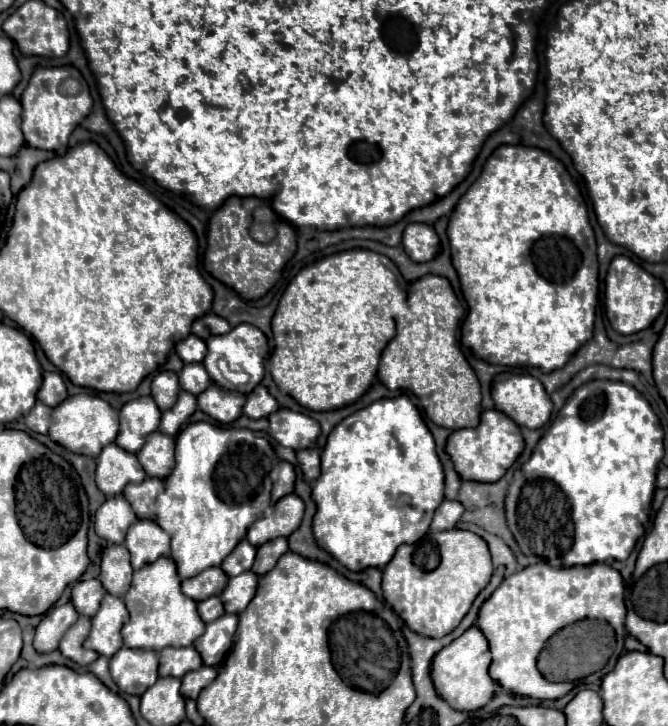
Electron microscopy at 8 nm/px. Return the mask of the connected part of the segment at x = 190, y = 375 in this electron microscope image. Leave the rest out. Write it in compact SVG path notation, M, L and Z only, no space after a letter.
M184 364L178 378L182 390L188 390L194 396L198 396L210 384L210 376L206 376L206 368L202 368L202 364Z

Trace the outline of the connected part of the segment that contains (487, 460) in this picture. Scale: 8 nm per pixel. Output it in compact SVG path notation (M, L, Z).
M484 410L480 426L454 430L446 444L446 452L450 454L458 474L466 480L478 480L478 482L500 480L504 472L514 464L522 448L524 448L524 438L520 426L498 410Z

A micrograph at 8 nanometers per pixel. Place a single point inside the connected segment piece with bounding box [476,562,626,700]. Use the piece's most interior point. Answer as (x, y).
(526, 609)

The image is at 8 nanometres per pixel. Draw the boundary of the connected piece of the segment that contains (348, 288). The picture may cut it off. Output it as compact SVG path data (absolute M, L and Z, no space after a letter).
M346 250L346 252L338 252L338 254L330 254L322 260L318 260L316 264L312 266L306 266L302 268L294 280L288 284L288 288L284 290L282 298L280 298L280 304L276 308L276 314L272 318L272 332L274 337L274 347L270 351L269 361L271 362L271 375L274 378L274 382L284 390L288 392L290 396L294 396L304 408L308 410L332 410L332 408L340 408L340 406L346 406L354 400L358 400L374 382L376 378L376 368L378 368L378 360L380 360L380 354L382 350L386 348L386 344L392 340L394 336L394 318L390 314L390 300L394 296L400 296L400 300L406 300L406 292L408 292L408 282L402 278L400 270L396 268L396 264L386 258L384 254L378 254L378 252L372 252L372 250Z

